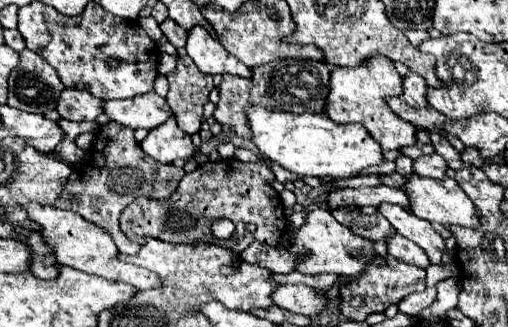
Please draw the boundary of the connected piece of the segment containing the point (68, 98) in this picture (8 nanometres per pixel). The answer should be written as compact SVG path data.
M65 89L59 97L57 111L69 121L93 121L103 115L103 101L83 89Z

